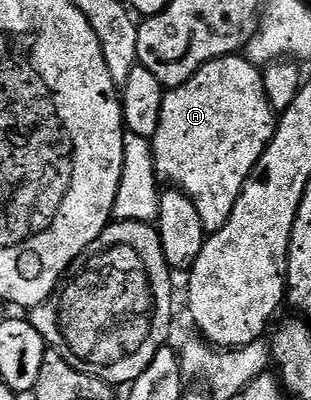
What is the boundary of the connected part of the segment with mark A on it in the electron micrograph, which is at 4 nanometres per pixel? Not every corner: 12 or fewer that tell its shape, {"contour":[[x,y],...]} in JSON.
{"contour":[[248,56],[162,99],[162,182],[218,233],[275,114]]}

